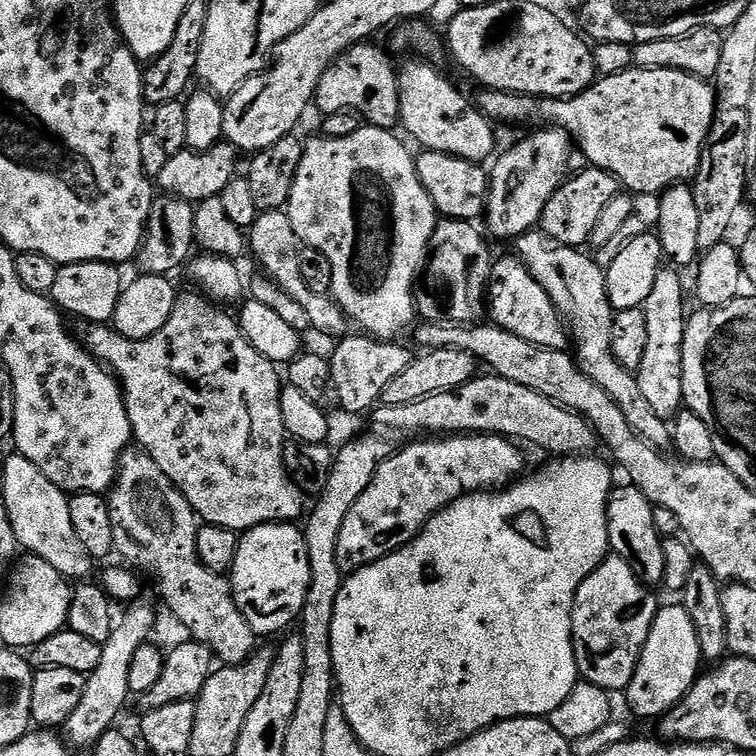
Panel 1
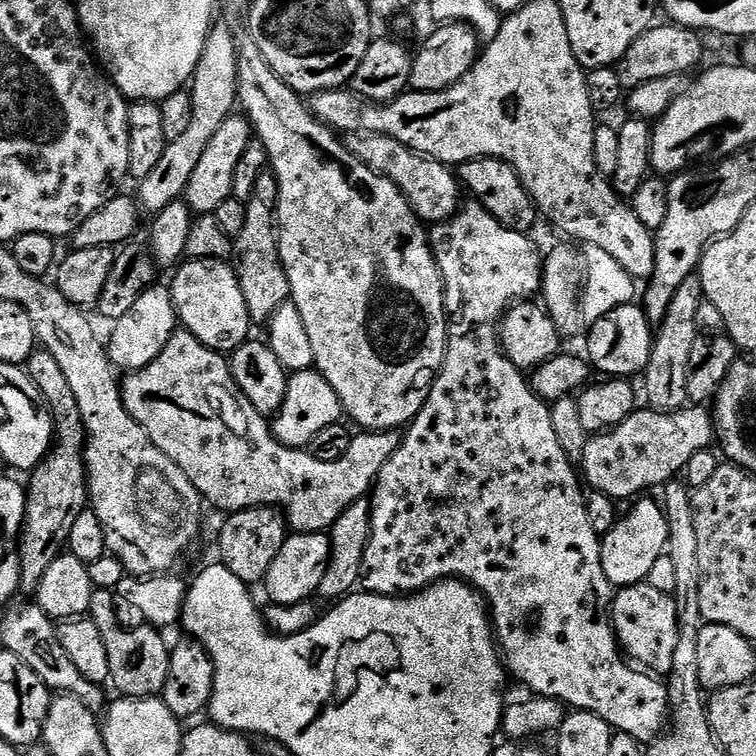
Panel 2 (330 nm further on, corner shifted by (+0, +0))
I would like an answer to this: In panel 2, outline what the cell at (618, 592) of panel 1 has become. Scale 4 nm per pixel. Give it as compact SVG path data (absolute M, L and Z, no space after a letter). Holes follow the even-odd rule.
M647 582L619 589L612 597L612 627L616 629L617 644L629 661L656 674L668 673L670 662L674 660L674 649L678 646L678 610L675 599L669 593L654 590L654 586Z

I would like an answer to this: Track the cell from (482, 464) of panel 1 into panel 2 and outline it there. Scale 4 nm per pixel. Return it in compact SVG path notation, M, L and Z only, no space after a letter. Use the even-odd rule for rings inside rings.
M475 202L465 203L455 216L431 229L430 240L435 245L436 262L444 274L448 349L442 366L436 374L436 380L432 383L432 389L428 391L422 410L412 419L412 423L407 425L398 450L394 450L386 466L382 466L370 493L372 517L370 518L370 538L364 555L362 588L363 591L373 592L376 596L398 596L420 592L421 589L428 588L439 580L458 579L465 584L471 584L484 597L490 609L492 631L502 653L507 675L511 679L513 676L518 683L525 684L529 688L527 691L533 696L545 696L551 700L558 700L569 709L578 712L598 714L598 718L605 720L615 731L630 734L630 738L638 738L640 744L647 746L665 731L669 723L668 685L661 681L659 684L656 681L659 679L655 675L626 662L622 655L622 649L616 642L616 629L612 627L614 586L602 570L601 537L596 535L586 518L584 505L586 492L582 487L581 477L573 461L566 458L566 450L562 450L562 445L554 434L554 422L550 422L551 407L545 401L538 399L525 373L514 366L514 362L504 353L504 347L500 345L500 321L504 319L504 313L513 304L527 301L540 291L540 280L544 276L544 261L542 252L536 249L532 238L531 235L516 232L498 223L482 205ZM535 612L536 625L533 626L532 632L528 632L528 623L531 622Z

